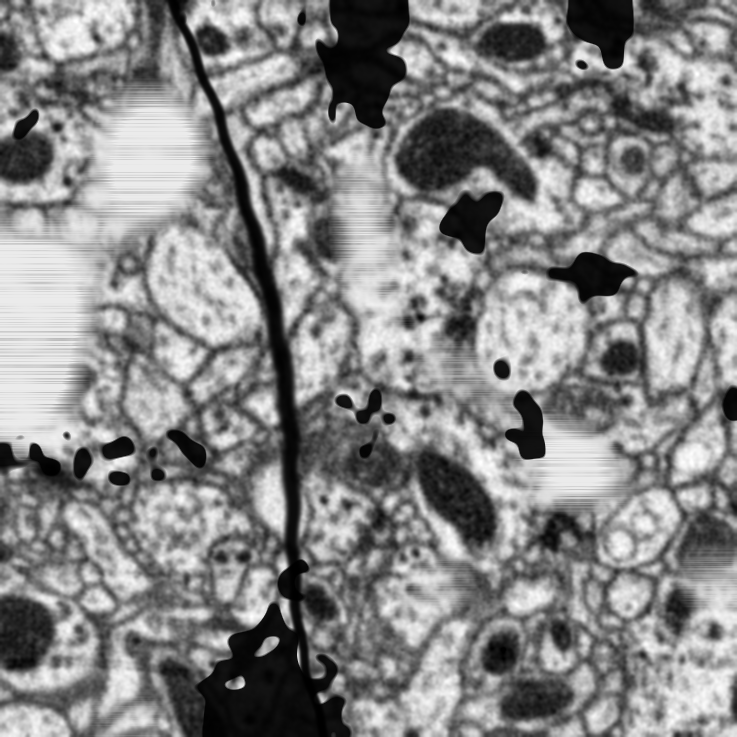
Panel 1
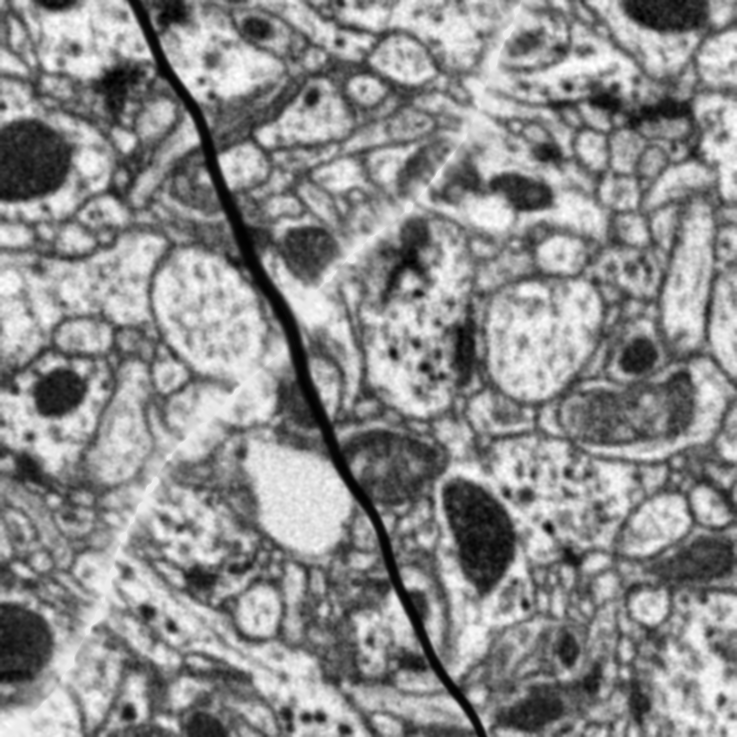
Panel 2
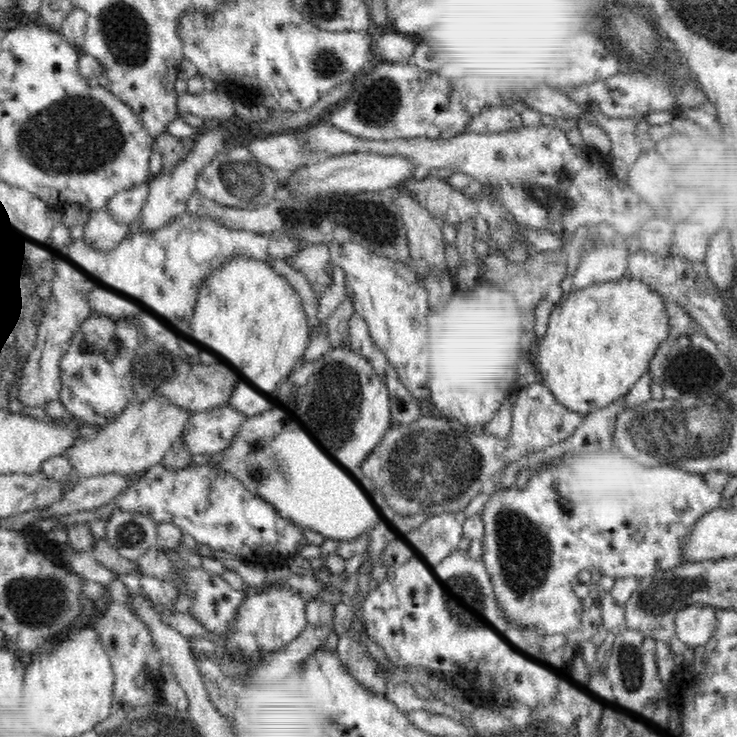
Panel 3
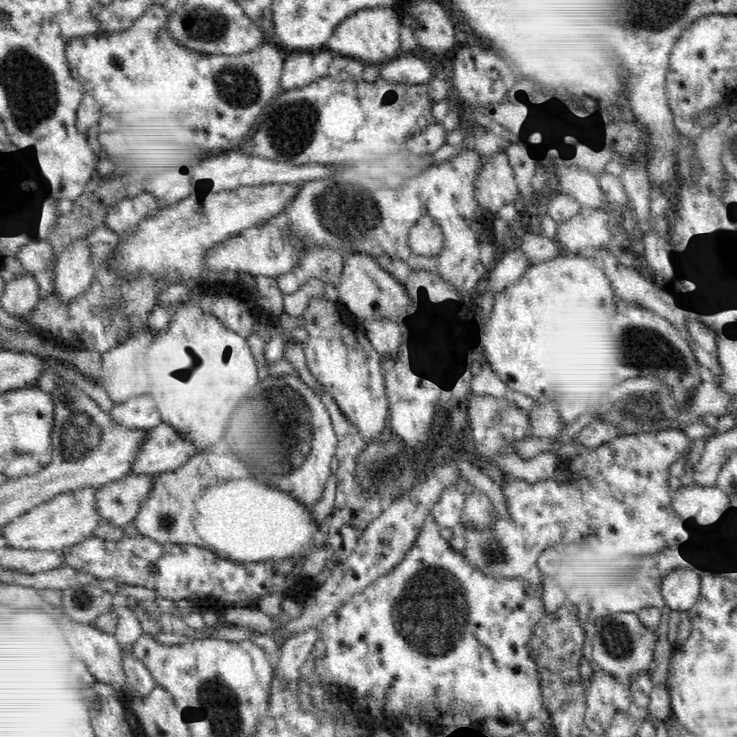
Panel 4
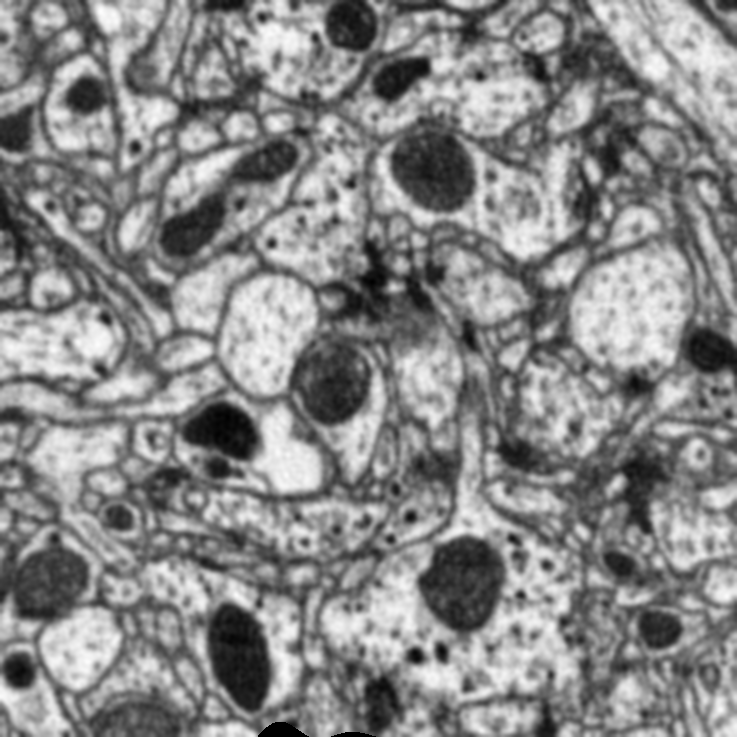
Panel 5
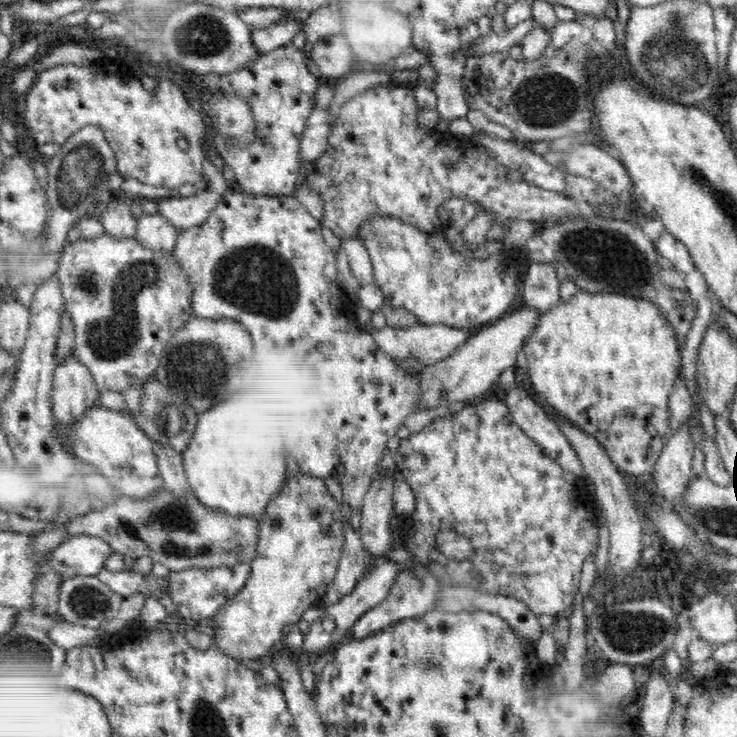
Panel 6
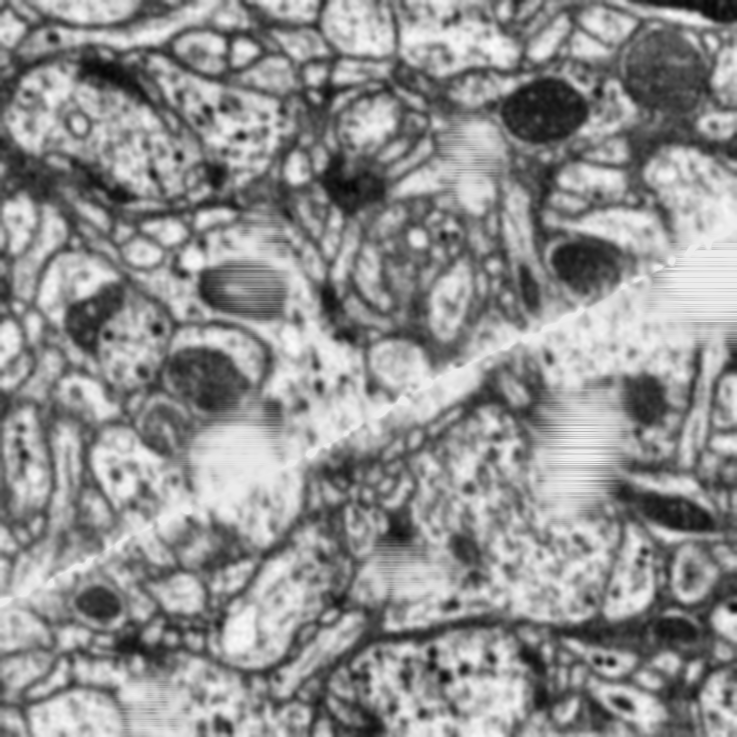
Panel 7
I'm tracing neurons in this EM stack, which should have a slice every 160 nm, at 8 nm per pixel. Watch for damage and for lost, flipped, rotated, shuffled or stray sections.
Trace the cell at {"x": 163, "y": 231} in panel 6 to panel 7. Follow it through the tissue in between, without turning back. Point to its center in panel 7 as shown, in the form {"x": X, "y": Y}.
{"x": 142, "y": 253}

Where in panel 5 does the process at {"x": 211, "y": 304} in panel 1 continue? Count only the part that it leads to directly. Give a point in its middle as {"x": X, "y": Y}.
{"x": 272, "y": 317}

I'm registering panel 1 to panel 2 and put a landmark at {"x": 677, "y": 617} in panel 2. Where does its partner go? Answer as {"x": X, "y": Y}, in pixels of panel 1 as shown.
{"x": 673, "y": 621}

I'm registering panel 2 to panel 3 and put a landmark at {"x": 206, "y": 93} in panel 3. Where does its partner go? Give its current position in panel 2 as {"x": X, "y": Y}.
{"x": 160, "y": 113}

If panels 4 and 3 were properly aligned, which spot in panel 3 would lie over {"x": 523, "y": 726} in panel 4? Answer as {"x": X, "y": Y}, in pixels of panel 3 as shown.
{"x": 551, "y": 725}

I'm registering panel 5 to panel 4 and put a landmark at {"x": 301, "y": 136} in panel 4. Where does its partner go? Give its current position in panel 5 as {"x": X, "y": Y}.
{"x": 399, "y": 82}

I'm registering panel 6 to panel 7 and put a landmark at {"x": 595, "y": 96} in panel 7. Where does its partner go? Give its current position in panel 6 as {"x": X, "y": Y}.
{"x": 602, "y": 93}

